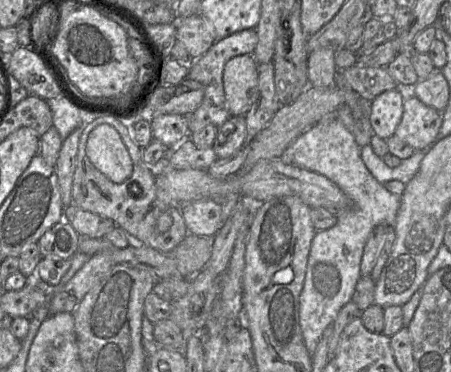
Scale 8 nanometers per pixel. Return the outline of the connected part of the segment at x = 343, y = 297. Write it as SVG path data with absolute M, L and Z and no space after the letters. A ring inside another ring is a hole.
M324 117L313 125L287 148L284 159L279 159L325 176L334 182L355 204L354 208L346 212L334 213L337 223L322 231L317 231L311 243L307 262L304 286L299 297L299 321L303 340L311 356L315 353L318 343L325 329L332 325L341 308L351 300L356 284L361 277L360 265L364 246L372 232L379 224L393 226L400 207L401 197L389 192L383 184L398 180L408 183L418 172L426 150L415 151L412 156L403 159L398 167L390 168L383 158L377 156L370 145L359 147L353 134L335 117Z

